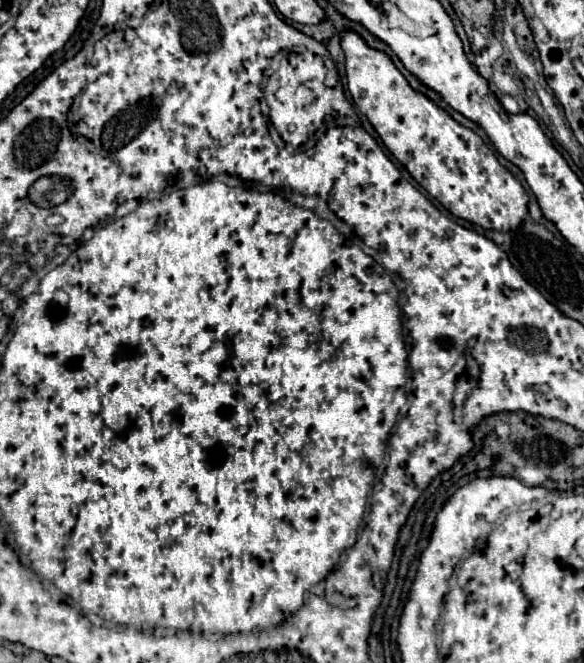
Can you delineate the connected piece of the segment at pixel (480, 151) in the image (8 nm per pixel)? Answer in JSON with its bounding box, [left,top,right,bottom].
[339,31,529,229]

